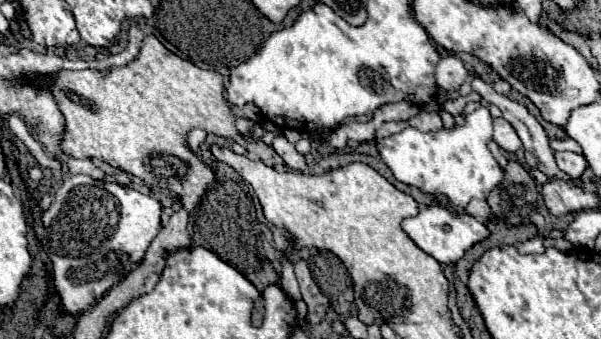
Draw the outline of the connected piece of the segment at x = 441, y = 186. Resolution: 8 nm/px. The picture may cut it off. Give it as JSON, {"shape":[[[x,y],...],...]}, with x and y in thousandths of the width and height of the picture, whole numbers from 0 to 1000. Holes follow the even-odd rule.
{"shape":[[[795,316],[789,330],[774,339],[772,369],[760,369],[745,383],[676,383],[636,407],[626,425],[632,472],[652,501],[659,531],[692,549],[712,572],[735,566],[759,614],[775,614],[785,584],[809,590],[819,555],[835,537],[835,496],[812,442],[812,419],[819,413],[820,348],[809,316]],[[676,383],[686,395],[676,395]]]}

